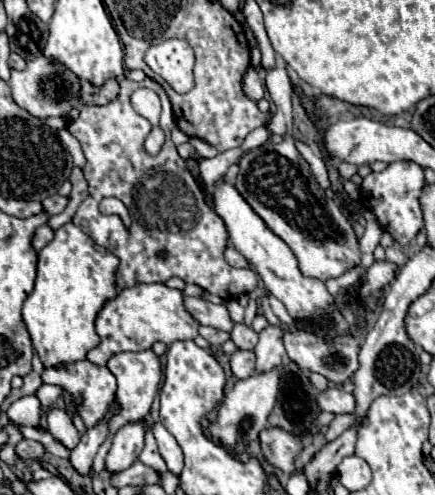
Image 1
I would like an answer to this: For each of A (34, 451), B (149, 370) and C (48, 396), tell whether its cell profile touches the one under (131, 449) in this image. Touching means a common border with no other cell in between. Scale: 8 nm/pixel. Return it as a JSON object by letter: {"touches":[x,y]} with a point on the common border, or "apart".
{"A":"apart","B":{"touches":[114,437]},"C":"apart"}

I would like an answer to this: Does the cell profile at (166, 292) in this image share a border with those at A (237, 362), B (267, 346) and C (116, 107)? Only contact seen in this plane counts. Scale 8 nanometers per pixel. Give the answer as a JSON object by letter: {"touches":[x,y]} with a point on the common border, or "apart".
{"A":"apart","B":"apart","C":{"touches":[141,284]}}

